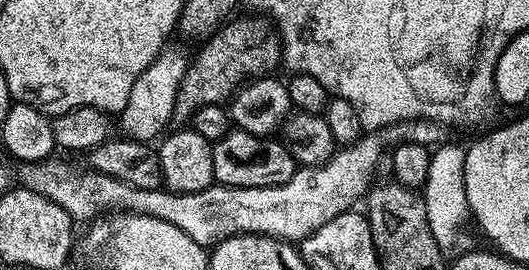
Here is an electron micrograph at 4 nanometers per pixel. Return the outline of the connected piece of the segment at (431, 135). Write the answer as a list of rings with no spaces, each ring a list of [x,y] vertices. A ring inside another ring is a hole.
[[[431,119],[398,121],[386,125],[384,129],[373,129],[364,132],[354,144],[340,148],[324,165],[296,168],[293,179],[277,187],[242,189],[216,183],[205,191],[172,193],[166,187],[133,187],[97,169],[82,169],[79,165],[70,165],[67,161],[55,161],[56,159],[22,162],[18,166],[18,184],[29,191],[37,191],[37,195],[45,195],[45,199],[53,199],[53,203],[57,203],[57,207],[65,207],[65,211],[76,222],[91,221],[102,213],[132,217],[145,215],[153,219],[165,219],[165,223],[181,227],[181,231],[185,231],[189,239],[204,247],[217,246],[225,239],[242,237],[244,233],[299,243],[304,237],[329,223],[329,219],[354,210],[358,206],[355,204],[358,201],[360,204],[366,198],[376,180],[375,168],[382,157],[384,160],[389,147],[405,143],[417,143],[428,147],[440,146],[445,141],[443,132],[444,126]]]

